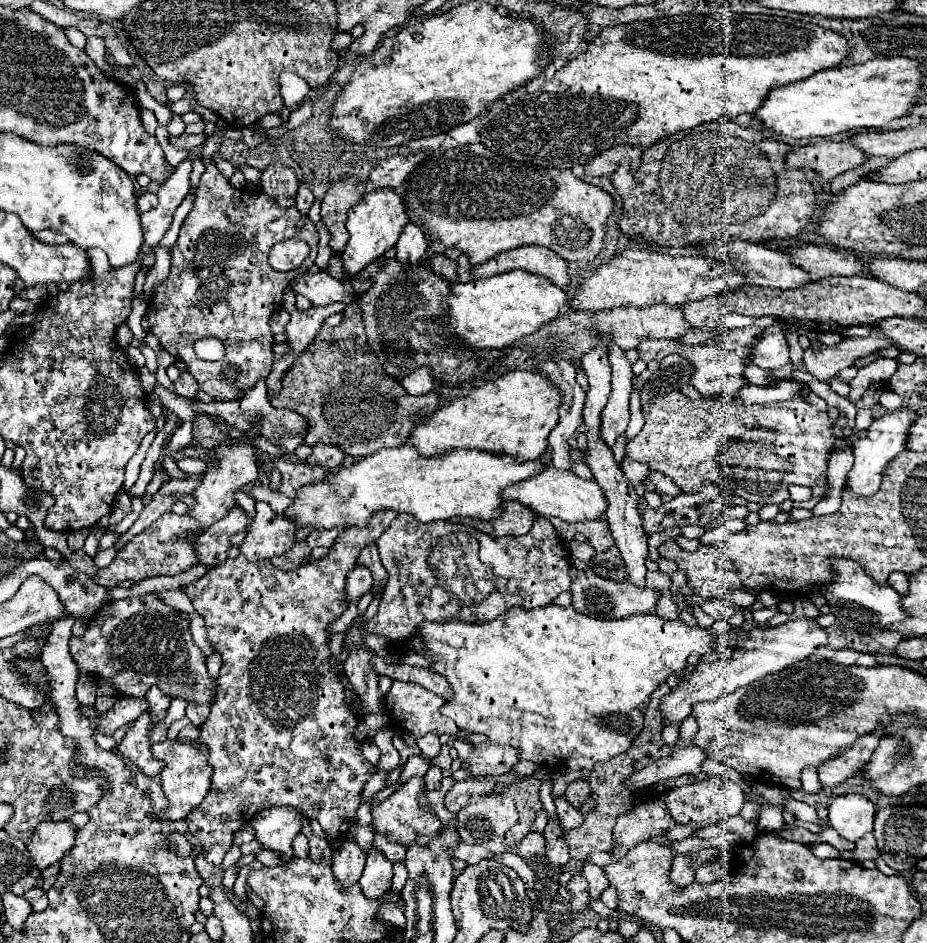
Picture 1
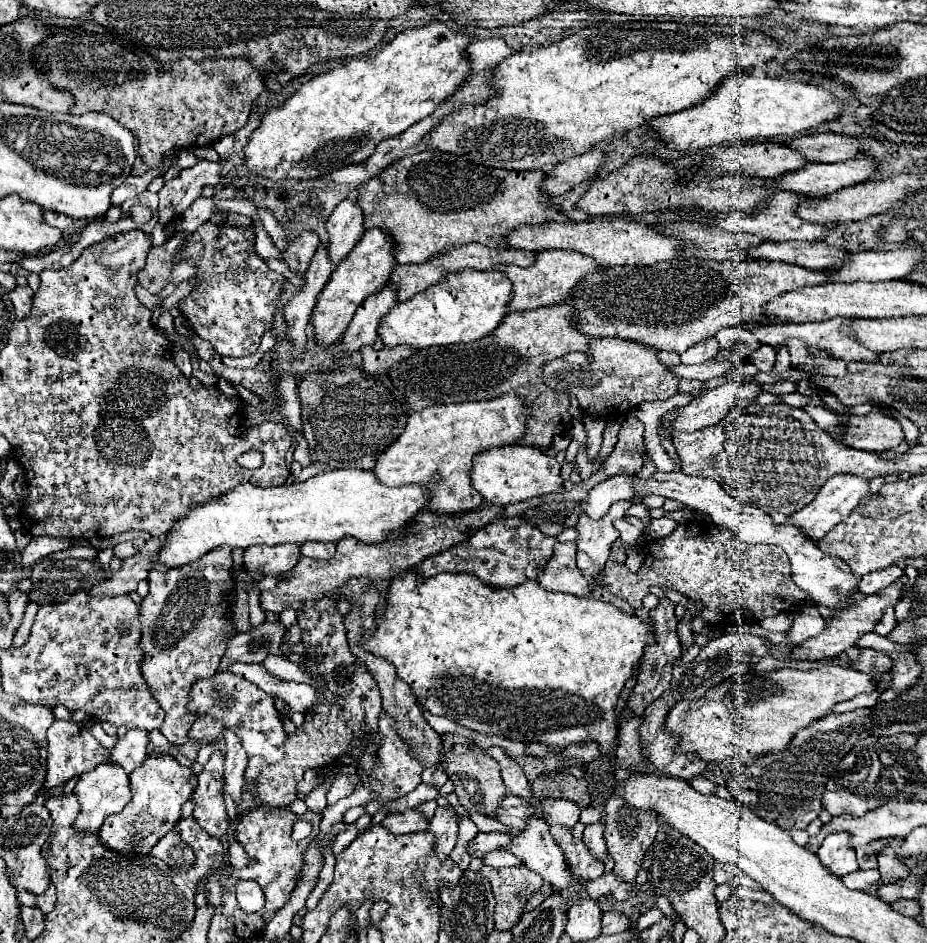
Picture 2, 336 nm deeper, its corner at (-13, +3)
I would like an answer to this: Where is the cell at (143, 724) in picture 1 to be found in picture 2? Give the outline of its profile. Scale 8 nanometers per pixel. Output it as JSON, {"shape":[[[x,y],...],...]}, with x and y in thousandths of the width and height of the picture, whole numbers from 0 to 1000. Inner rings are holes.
{"shape":[[[108,810],[106,814],[97,817],[93,823],[86,823],[86,827],[80,836],[80,842],[84,844],[84,850],[86,850],[86,863],[80,872],[80,876],[84,880],[95,880],[95,882],[106,882],[110,872],[114,870],[114,865],[129,861],[142,844],[138,821],[136,821],[136,817],[127,814],[125,810]]]}

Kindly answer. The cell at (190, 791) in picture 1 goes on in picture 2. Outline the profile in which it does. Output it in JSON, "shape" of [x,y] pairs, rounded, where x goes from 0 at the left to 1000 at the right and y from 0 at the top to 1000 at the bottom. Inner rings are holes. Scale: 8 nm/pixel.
{"shape":[[[160,802],[151,814],[140,821],[142,848],[127,863],[119,863],[110,878],[108,889],[117,899],[127,903],[151,903],[157,906],[164,897],[179,884],[194,867],[198,850],[207,844],[214,825],[207,814],[196,812],[186,802]]]}

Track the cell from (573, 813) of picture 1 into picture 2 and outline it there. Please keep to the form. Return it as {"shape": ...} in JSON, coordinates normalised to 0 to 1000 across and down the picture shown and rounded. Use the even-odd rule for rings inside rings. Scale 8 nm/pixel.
{"shape":[[[649,870],[643,872],[643,874],[634,874],[632,880],[630,880],[630,889],[628,889],[628,891],[630,891],[632,897],[641,903],[643,910],[654,912],[654,891],[652,891],[652,887],[649,887],[649,878],[652,878]]]}

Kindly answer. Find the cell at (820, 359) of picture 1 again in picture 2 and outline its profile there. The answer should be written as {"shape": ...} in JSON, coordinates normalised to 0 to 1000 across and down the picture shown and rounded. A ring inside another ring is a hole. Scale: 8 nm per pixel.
{"shape":[[[785,405],[777,411],[762,414],[742,431],[731,433],[729,445],[723,450],[723,458],[746,458],[762,452],[770,452],[794,428],[809,431],[820,416],[820,405]]]}

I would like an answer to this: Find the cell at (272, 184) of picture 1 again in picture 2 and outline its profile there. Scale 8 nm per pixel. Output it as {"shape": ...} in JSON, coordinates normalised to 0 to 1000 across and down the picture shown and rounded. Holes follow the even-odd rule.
{"shape":[[[328,242],[317,257],[313,259],[313,263],[306,267],[306,278],[311,280],[311,284],[315,288],[330,288],[337,269],[341,267],[345,255],[341,250],[341,246],[337,246],[334,242]]]}

